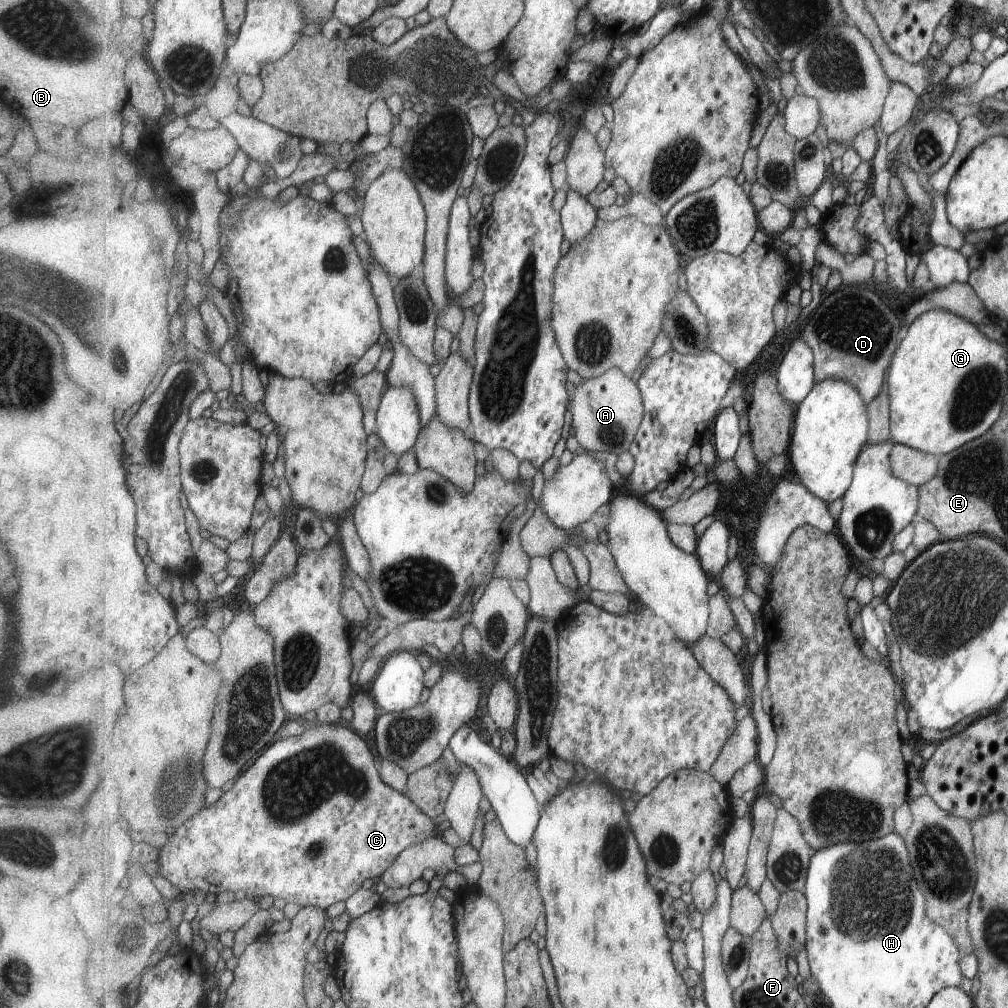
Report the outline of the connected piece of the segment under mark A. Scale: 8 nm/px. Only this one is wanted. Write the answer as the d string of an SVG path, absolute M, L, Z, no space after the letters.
M613 367L605 371L601 376L584 379L580 385L575 386L575 392L570 403L570 411L573 414L571 425L574 427L574 436L583 449L595 453L601 451L602 453L620 455L622 452L630 450L646 410L643 393L638 382L631 380L631 377L627 376L623 370Z

